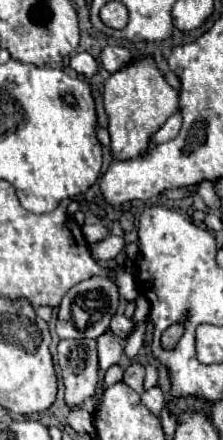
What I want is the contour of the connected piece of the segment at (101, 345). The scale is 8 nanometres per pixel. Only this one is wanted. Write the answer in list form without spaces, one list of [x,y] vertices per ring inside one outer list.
[[[107,332],[97,338],[97,352],[99,352],[99,368],[107,370],[109,366],[119,362],[123,354],[123,346],[115,334]]]

